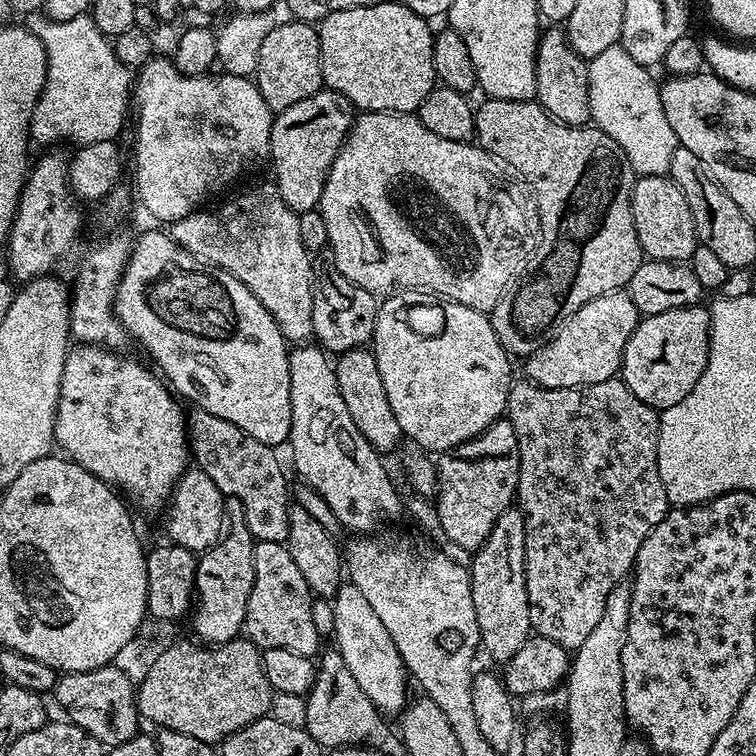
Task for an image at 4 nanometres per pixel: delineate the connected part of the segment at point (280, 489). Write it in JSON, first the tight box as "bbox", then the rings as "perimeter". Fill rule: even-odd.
{"bbox":[190,411,290,543],"perimeter":[[[193,411],[190,416],[190,456],[195,467],[210,474],[214,486],[224,497],[238,498],[246,514],[246,526],[253,540],[285,543],[290,530],[290,484],[284,477],[284,468],[271,444],[250,438],[234,422],[214,418],[209,412]]]}

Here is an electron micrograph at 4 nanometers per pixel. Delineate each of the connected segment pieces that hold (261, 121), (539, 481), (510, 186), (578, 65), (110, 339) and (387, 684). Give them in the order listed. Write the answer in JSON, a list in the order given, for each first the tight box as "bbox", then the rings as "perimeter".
[{"bbox":[134,58,274,222],"perimeter":[[[153,58],[139,69],[138,75],[134,80],[134,116],[136,112],[136,184],[134,192],[144,203],[144,208],[156,220],[171,222],[180,220],[191,212],[197,211],[200,204],[207,196],[215,194],[219,188],[224,188],[227,184],[232,184],[243,172],[248,172],[251,168],[256,168],[260,163],[269,159],[272,150],[272,121],[274,113],[268,109],[262,94],[256,88],[255,83],[246,76],[230,76],[227,74],[209,74],[206,76],[184,76],[177,70],[175,63],[171,59],[159,60]]]},{"bbox":[506,378,670,650],"perimeter":[[[520,378],[513,383],[511,390],[508,391],[506,419],[514,426],[514,434],[518,434],[520,465],[518,466],[518,486],[516,487],[515,503],[518,505],[520,513],[524,515],[524,533],[526,534],[526,558],[524,559],[524,565],[526,566],[526,598],[528,599],[528,605],[530,606],[532,631],[537,636],[550,638],[550,642],[558,642],[558,646],[562,646],[569,650],[575,650],[578,646],[582,646],[582,642],[586,642],[587,636],[594,631],[594,626],[598,626],[598,621],[602,619],[602,610],[606,610],[606,598],[610,598],[610,590],[614,590],[614,586],[621,583],[621,581],[633,571],[636,555],[642,546],[642,542],[650,534],[650,530],[654,530],[658,526],[658,522],[662,522],[662,518],[670,510],[670,505],[666,498],[666,490],[662,486],[662,478],[658,474],[658,454],[656,451],[658,450],[660,412],[655,408],[651,408],[646,402],[642,402],[642,398],[635,396],[633,392],[624,385],[623,379],[620,378],[613,378],[606,382],[602,382],[601,384],[578,386],[577,388],[543,388],[541,384],[533,384],[532,381],[527,378]]]},{"bbox":[318,112,540,314],"perimeter":[[[360,112],[353,119],[352,129],[348,131],[348,137],[344,139],[343,146],[330,166],[318,210],[322,218],[326,218],[328,248],[332,252],[333,262],[336,263],[333,264],[335,271],[350,278],[350,282],[362,286],[362,290],[373,294],[392,294],[397,290],[429,292],[431,296],[443,298],[453,304],[470,306],[470,310],[490,314],[494,306],[498,306],[505,299],[513,281],[529,267],[540,242],[540,215],[536,209],[536,201],[526,188],[524,193],[523,187],[525,185],[515,175],[510,174],[509,169],[495,156],[480,147],[479,143],[463,144],[438,138],[434,130],[426,130],[426,126],[422,126],[419,115],[406,112]]]},{"bbox":[536,26,590,128],"perimeter":[[[552,26],[541,35],[536,48],[536,100],[549,116],[575,128],[587,125],[590,114],[590,90],[588,89],[588,65],[570,46],[567,35],[559,27]]]},{"bbox":[70,236,130,350],"perimeter":[[[112,236],[109,240],[100,240],[84,256],[84,261],[76,268],[76,277],[70,280],[70,307],[72,310],[72,335],[71,339],[76,342],[99,344],[101,348],[113,350],[123,349],[126,333],[116,317],[114,301],[116,288],[120,284],[120,276],[124,273],[124,266],[128,263],[130,240],[124,236]]]},{"bbox":[331,582,410,717],"perimeter":[[[350,582],[341,583],[331,601],[334,610],[332,636],[334,641],[336,640],[335,651],[342,654],[342,662],[346,662],[358,686],[362,686],[366,698],[370,698],[370,702],[374,702],[374,706],[379,712],[383,712],[385,717],[395,717],[403,712],[409,703],[410,677],[402,662],[402,654],[398,654],[398,646],[394,646],[394,638],[390,638],[386,626],[382,626],[378,614],[374,614],[370,602],[366,602],[358,586]]]}]

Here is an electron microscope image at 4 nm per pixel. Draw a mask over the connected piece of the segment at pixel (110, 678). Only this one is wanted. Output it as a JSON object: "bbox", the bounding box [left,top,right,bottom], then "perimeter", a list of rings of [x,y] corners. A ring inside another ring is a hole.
{"bbox":[54,663,142,748],"perimeter":[[[115,663],[85,672],[66,672],[57,679],[54,697],[60,703],[71,723],[77,724],[91,739],[102,742],[108,748],[122,742],[130,742],[141,731],[142,717],[136,709],[134,680]]]}

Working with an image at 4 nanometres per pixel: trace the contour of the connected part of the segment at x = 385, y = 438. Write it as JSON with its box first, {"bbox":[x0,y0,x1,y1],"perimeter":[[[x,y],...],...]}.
{"bbox":[334,347,402,454],"perimeter":[[[367,347],[351,348],[335,357],[334,367],[338,378],[338,390],[342,390],[342,402],[346,402],[346,410],[350,410],[354,426],[362,430],[362,438],[366,438],[366,442],[370,442],[370,446],[374,446],[377,452],[387,454],[402,440],[402,433],[398,426],[398,418],[394,418],[394,410],[390,410],[390,398],[386,398],[382,374],[378,374],[375,351]]]}

